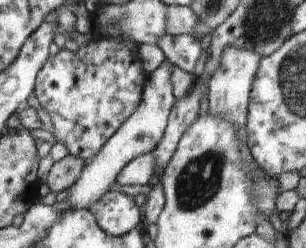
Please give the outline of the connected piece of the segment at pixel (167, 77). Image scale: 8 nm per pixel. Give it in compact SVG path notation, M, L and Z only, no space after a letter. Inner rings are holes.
M167 60L157 71L149 75L139 109L107 141L107 145L103 147L99 155L96 155L86 165L82 178L68 190L69 194L66 200L73 205L72 208L94 209L95 204L113 189L115 183L118 183L118 177L129 163L159 147L167 133L173 107L177 105L178 101L175 95L175 85L173 85L173 69L175 69L175 64Z

